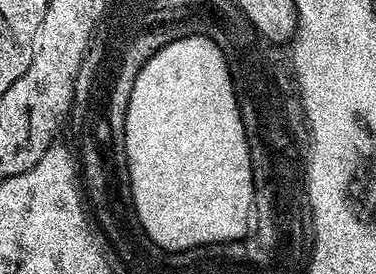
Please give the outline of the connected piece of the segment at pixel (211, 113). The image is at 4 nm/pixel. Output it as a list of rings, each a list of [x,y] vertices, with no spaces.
[[[188,33],[179,40],[171,41],[155,52],[142,67],[135,78],[131,89],[131,106],[129,107],[129,159],[133,187],[137,187],[137,207],[141,219],[145,219],[145,228],[149,235],[157,239],[157,243],[165,243],[165,247],[189,247],[189,243],[205,243],[205,239],[226,239],[237,235],[241,227],[245,227],[245,211],[249,211],[249,169],[243,157],[243,141],[241,127],[235,125],[233,103],[227,103],[225,95],[225,63],[217,63],[217,50],[201,43],[201,35]]]

